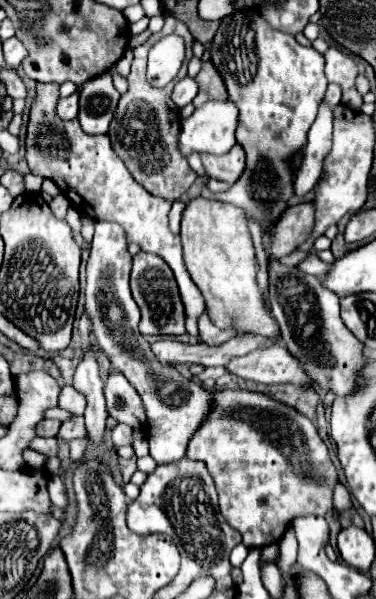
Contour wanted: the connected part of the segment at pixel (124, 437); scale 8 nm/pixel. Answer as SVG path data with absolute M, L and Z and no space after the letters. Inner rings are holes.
M118 423L112 427L112 437L114 437L114 445L120 447L120 445L130 445L130 439L132 439L132 429L124 423Z

